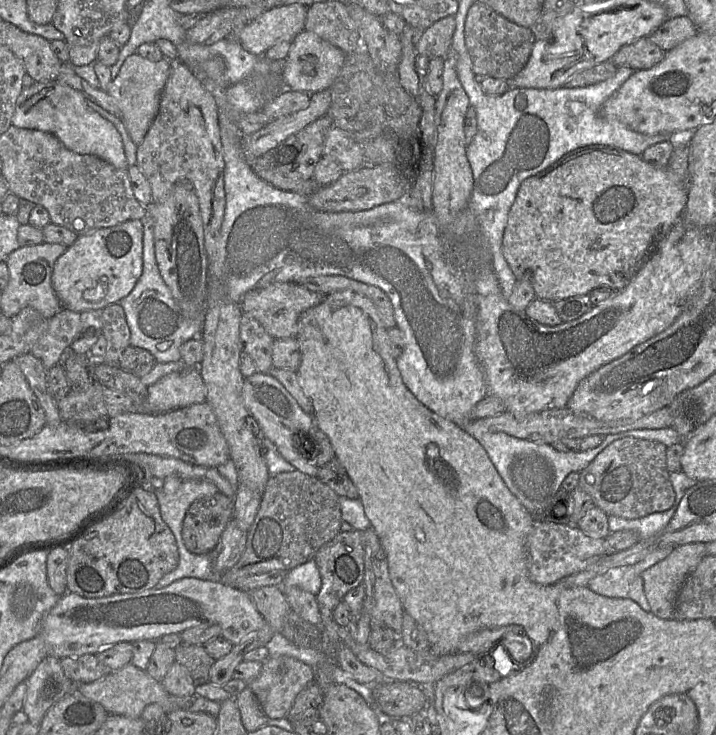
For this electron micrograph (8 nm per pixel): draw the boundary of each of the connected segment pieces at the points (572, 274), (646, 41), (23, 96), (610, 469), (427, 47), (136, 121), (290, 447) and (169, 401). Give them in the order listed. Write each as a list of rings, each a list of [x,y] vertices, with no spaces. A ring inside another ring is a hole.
[[[589,145],[573,150],[542,172],[524,180],[517,191],[507,218],[502,237],[502,254],[516,280],[529,281],[535,298],[555,302],[557,300],[588,295],[592,290],[610,289],[623,290],[650,260],[657,251],[659,244],[667,236],[672,227],[680,220],[688,200],[688,191],[683,182],[670,178],[666,168],[655,167],[642,159],[641,156],[631,154],[618,148]]]
[[[643,37],[622,47],[610,60],[617,67],[627,66],[637,70],[647,70],[659,64],[666,52],[654,44],[649,37]]]
[[[57,80],[23,86],[16,101],[11,123],[18,128],[50,133],[69,150],[99,157],[115,168],[127,170],[129,167],[121,136],[113,124],[92,110],[82,93]]]
[[[634,437],[616,440],[580,472],[578,487],[589,494],[594,505],[608,516],[638,519],[666,511],[675,501],[667,469],[667,449],[666,445],[651,440]]]
[[[455,16],[442,18],[426,28],[419,41],[419,50],[430,58],[450,53],[456,28]]]
[[[134,53],[125,59],[106,90],[120,108],[124,126],[136,146],[141,144],[158,113],[161,93],[169,74],[170,62],[167,59],[154,62]]]
[[[256,372],[244,378],[242,395],[246,408],[257,421],[264,436],[275,444],[281,456],[296,470],[317,477],[318,467],[315,460],[308,460],[306,454],[311,445],[308,445],[307,437],[302,438],[303,432],[312,429],[313,416],[307,414],[286,388],[269,373]]]
[[[198,367],[172,372],[148,386],[147,400],[151,413],[165,413],[206,402],[207,389]]]

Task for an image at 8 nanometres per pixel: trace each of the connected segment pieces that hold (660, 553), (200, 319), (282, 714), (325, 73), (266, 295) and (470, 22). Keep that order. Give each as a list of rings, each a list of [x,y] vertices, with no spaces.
[[[672,545],[660,547],[636,564],[612,568],[592,579],[588,587],[593,592],[609,598],[633,600],[643,610],[649,612],[650,604],[644,593],[642,574],[667,558],[674,548]]]
[[[146,214],[142,219],[143,223],[143,268],[142,274],[137,281],[133,290],[118,303],[122,306],[126,321],[130,330],[129,345],[140,347],[148,350],[155,358],[155,363],[168,363],[177,362],[181,360],[180,346],[193,338],[201,337],[201,332],[205,322],[206,305],[201,311],[198,311],[198,316],[188,317],[180,309],[176,301],[174,300],[170,289],[165,284],[161,277],[160,271],[157,266],[155,257],[155,245],[154,245],[154,226],[152,218]]]
[[[279,656],[263,661],[259,675],[247,687],[256,696],[268,719],[281,719],[287,717],[296,696],[315,680],[315,671],[312,667],[296,658]]]
[[[303,30],[291,42],[281,71],[281,84],[284,88],[305,93],[329,89],[338,76],[345,57],[346,54],[338,47],[321,39],[313,32]]]
[[[272,283],[246,293],[240,307],[244,314],[257,320],[265,331],[274,339],[295,338],[298,320],[308,309],[318,305],[324,295],[310,291],[296,283]]]
[[[477,1],[468,10],[464,33],[474,73],[507,81],[512,80],[525,67],[536,41],[529,28],[511,22]]]

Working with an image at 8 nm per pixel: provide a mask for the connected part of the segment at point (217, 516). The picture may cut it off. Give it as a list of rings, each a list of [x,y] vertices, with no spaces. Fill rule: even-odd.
[[[222,492],[195,500],[188,508],[182,524],[182,539],[195,554],[208,554],[217,545],[234,514],[234,497]]]

